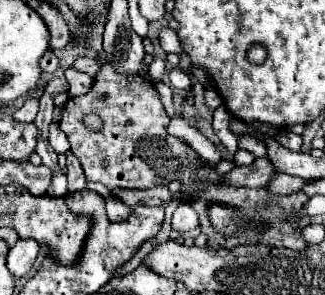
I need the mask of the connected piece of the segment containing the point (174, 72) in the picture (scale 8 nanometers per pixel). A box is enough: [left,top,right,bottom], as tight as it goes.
[169,68,191,90]

